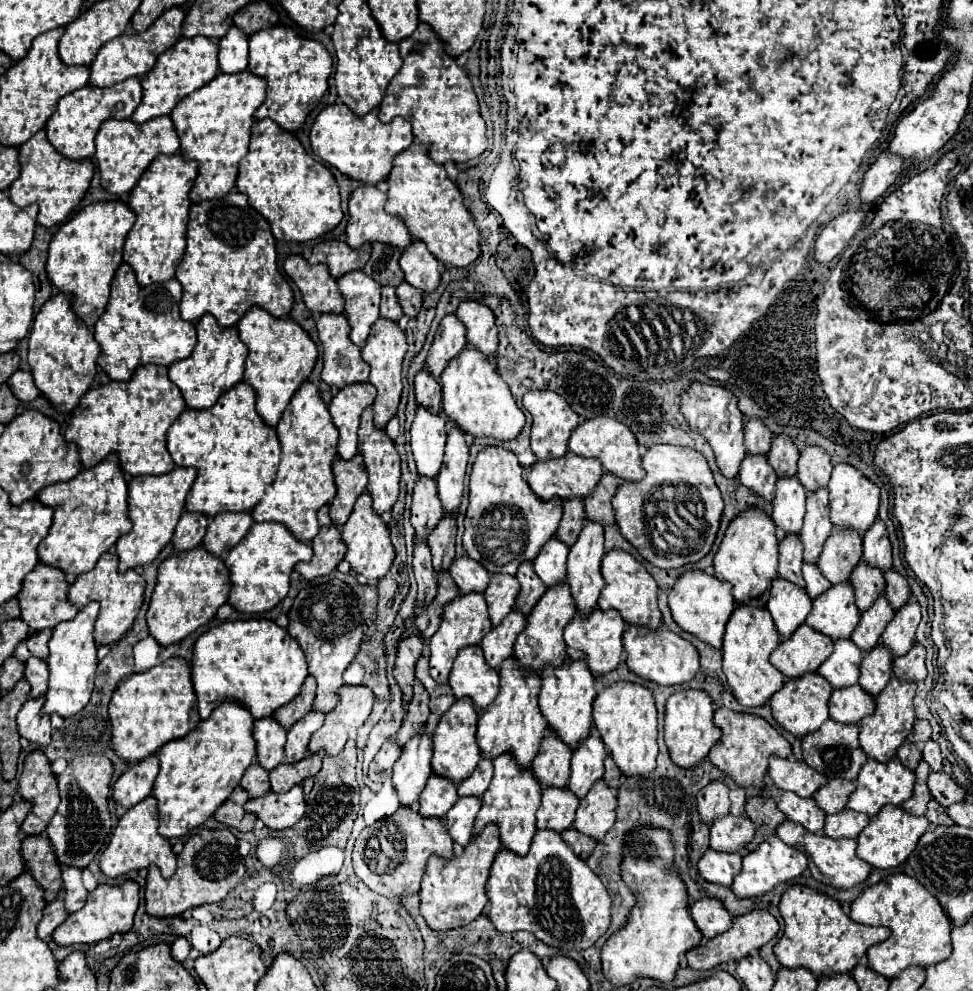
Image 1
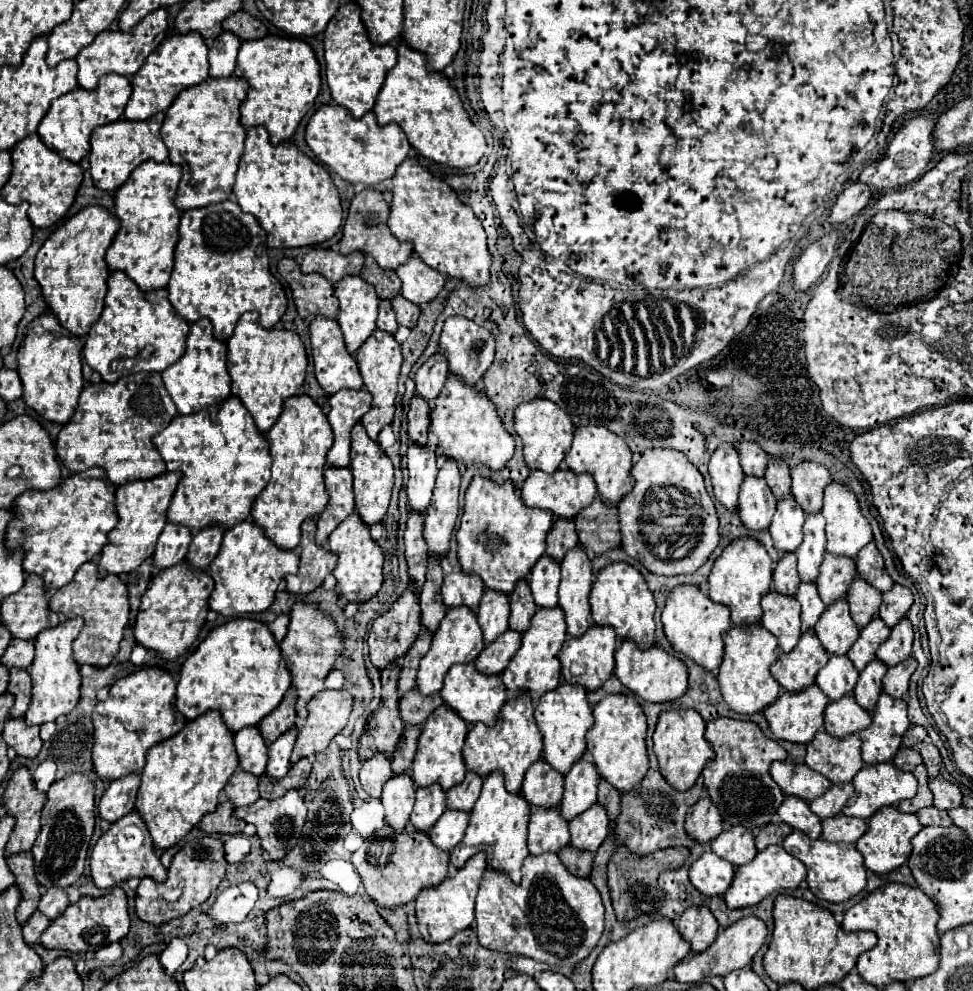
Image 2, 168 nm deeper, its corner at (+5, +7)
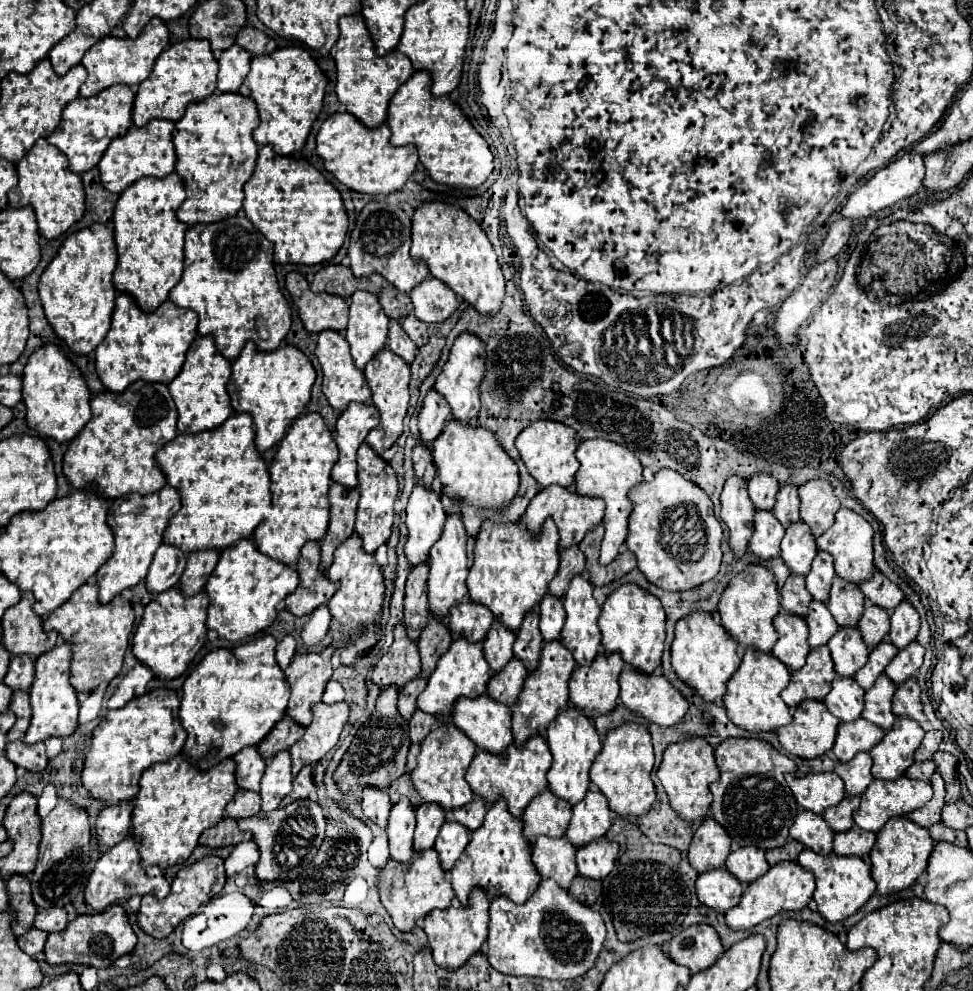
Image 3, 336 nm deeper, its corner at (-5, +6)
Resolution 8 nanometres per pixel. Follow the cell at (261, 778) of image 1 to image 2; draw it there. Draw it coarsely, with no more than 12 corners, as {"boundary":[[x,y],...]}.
{"boundary":[[238,769],[226,783],[224,797],[234,807],[254,803],[258,777]]}

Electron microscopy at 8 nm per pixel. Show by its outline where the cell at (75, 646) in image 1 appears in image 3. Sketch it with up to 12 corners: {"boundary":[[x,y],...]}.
{"boundary":[[70,646],[36,660],[24,744],[78,726]]}

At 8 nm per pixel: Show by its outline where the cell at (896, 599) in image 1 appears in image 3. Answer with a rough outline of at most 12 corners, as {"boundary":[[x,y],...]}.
{"boundary":[[904,600],[890,616],[888,638],[898,650],[916,640],[920,616]]}

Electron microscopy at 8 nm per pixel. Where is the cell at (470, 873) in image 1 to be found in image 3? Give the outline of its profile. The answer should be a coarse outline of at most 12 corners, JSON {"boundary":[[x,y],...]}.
{"boundary":[[488,898],[428,914],[434,962],[458,970],[488,938]]}

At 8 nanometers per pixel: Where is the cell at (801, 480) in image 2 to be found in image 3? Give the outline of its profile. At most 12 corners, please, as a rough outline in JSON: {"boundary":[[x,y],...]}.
{"boundary":[[826,480],[798,488],[800,518],[814,538],[840,508]]}

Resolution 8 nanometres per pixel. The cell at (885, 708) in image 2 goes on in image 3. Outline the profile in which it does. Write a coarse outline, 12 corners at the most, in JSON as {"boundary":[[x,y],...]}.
{"boundary":[[896,718],[870,756],[880,780],[904,776],[924,730]]}

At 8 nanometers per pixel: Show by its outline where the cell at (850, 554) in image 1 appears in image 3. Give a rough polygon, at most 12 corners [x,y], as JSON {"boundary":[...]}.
{"boundary":[[834,578],[826,606],[840,628],[858,626],[864,594]]}

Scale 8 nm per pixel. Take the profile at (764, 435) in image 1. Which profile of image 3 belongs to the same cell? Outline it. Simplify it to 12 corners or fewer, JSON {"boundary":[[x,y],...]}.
{"boundary":[[768,474],[748,482],[754,510],[772,510],[778,484]]}

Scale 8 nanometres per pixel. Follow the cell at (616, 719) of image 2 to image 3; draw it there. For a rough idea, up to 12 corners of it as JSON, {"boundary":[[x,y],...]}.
{"boundary":[[648,730],[606,734],[590,780],[620,818],[656,800]]}

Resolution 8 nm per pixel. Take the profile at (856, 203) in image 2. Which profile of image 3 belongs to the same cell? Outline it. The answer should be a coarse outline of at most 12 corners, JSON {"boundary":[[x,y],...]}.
{"boundary":[[834,222],[814,264],[834,258],[846,246],[850,222]]}

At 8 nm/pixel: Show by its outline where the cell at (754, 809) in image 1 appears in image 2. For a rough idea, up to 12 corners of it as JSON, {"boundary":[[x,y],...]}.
{"boundary":[[768,823],[756,835],[756,849],[780,845],[792,827]]}

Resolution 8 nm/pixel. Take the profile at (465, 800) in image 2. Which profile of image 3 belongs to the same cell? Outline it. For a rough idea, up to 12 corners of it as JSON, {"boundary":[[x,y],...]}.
{"boundary":[[478,798],[450,818],[470,832],[482,826],[486,806]]}

